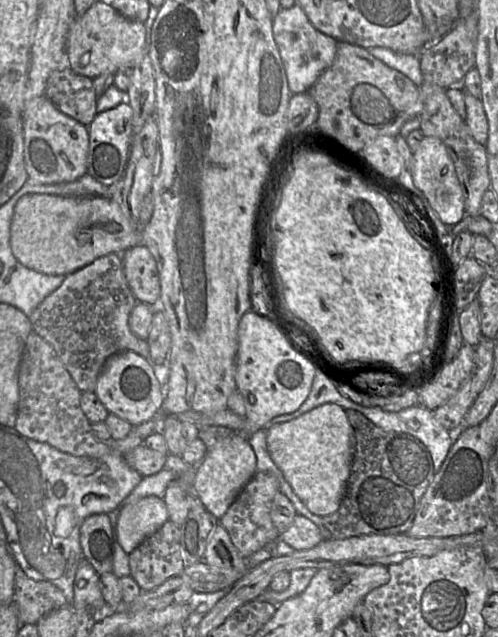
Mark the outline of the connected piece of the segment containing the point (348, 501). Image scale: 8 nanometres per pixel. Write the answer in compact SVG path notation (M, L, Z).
M353 409L345 413L355 437L354 456L342 502L334 513L322 517L322 523L334 539L405 534L435 475L431 455L411 434L385 431Z

